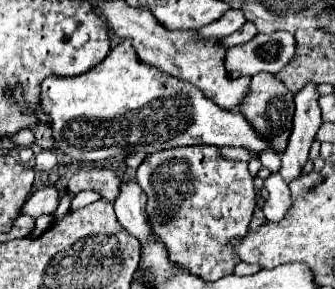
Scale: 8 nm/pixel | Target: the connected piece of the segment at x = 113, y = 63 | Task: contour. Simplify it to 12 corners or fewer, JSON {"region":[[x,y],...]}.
{"region":[[130,41],[44,79],[56,149],[82,161],[182,145],[272,151],[238,111]]}

